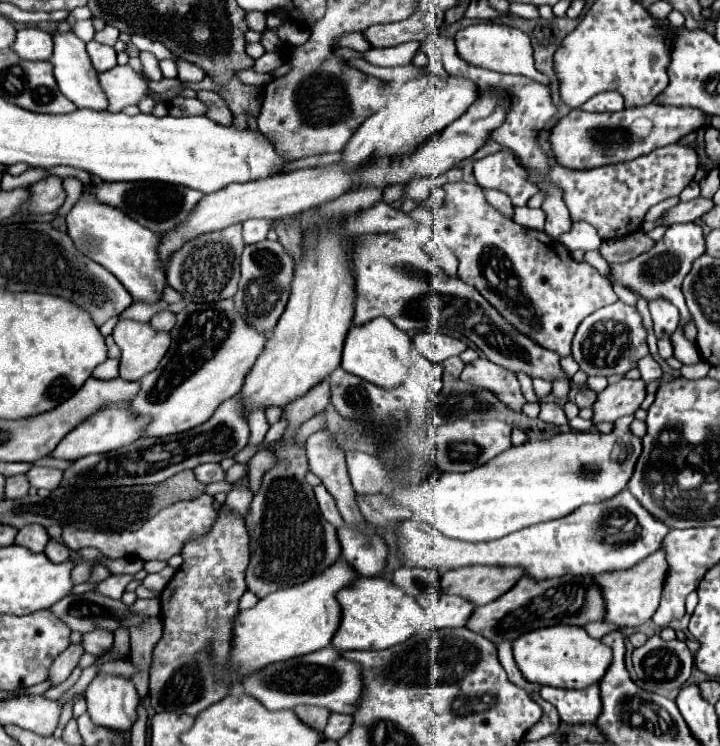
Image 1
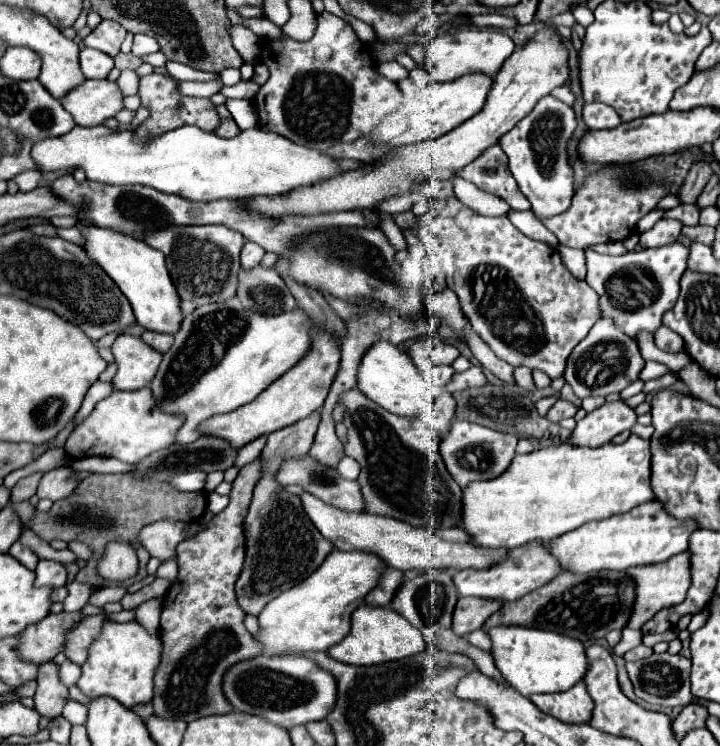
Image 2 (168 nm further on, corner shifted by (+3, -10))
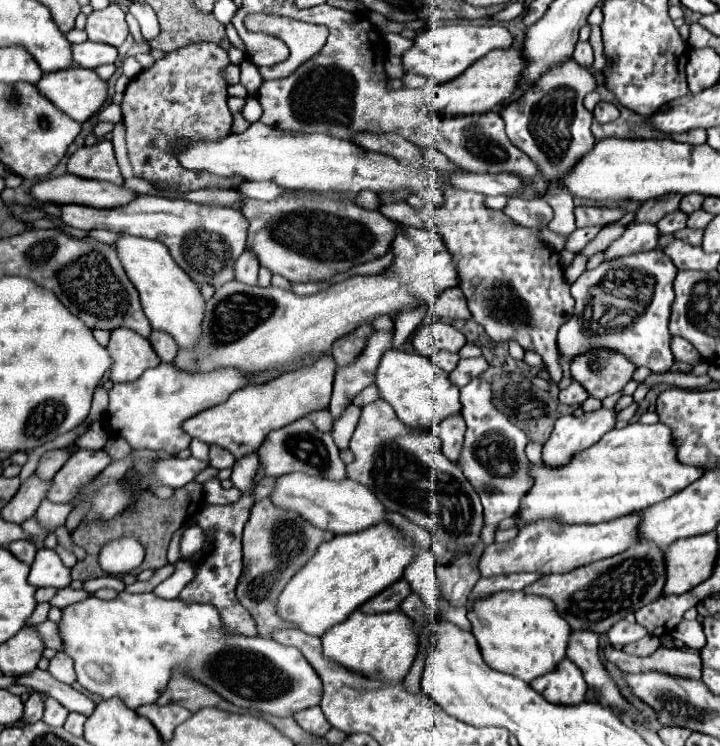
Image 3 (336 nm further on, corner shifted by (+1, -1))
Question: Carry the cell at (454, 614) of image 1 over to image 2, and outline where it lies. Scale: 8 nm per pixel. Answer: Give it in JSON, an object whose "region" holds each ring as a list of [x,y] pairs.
{"region":[[[459,598],[453,612],[453,632],[465,636],[473,630],[483,628],[485,620],[501,608],[501,600],[481,600],[481,598]]]}

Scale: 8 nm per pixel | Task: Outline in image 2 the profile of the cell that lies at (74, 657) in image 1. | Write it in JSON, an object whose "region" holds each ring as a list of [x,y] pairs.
{"region":[[[45,662],[39,666],[37,672],[37,692],[33,696],[35,700],[35,712],[39,712],[39,716],[43,718],[57,718],[61,716],[61,710],[67,702],[67,688],[59,682],[57,678],[59,668],[53,662]]]}

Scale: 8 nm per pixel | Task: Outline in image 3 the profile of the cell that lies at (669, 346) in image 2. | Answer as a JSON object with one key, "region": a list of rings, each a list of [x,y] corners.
{"region":[[[671,337],[671,351],[675,355],[675,359],[685,361],[689,365],[695,365],[701,361],[701,355],[695,351],[695,347],[691,347],[691,343],[687,343],[687,339],[681,337]]]}

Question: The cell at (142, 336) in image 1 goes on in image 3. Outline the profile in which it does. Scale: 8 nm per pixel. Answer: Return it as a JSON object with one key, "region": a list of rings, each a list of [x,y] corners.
{"region":[[[123,327],[111,331],[107,351],[113,357],[111,379],[115,383],[135,381],[139,375],[143,375],[143,371],[153,369],[161,363],[149,339],[141,337],[139,333],[131,329],[123,329]]]}

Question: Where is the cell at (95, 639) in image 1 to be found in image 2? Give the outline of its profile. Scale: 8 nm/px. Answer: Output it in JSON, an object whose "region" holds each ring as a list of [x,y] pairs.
{"region":[[[87,616],[85,620],[79,620],[71,632],[67,632],[65,638],[65,656],[75,662],[75,664],[83,664],[83,660],[87,660],[87,650],[91,646],[91,642],[99,636],[103,624],[103,616]]]}

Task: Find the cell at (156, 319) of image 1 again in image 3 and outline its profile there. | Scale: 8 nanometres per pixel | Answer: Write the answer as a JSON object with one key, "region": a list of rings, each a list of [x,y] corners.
{"region":[[[153,329],[151,335],[149,335],[149,341],[151,341],[155,353],[159,355],[161,363],[171,363],[171,359],[175,357],[175,351],[179,349],[177,343],[175,343],[175,339],[169,333],[165,333],[165,331]]]}

